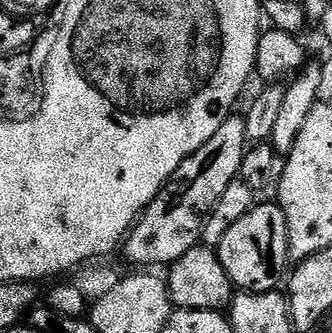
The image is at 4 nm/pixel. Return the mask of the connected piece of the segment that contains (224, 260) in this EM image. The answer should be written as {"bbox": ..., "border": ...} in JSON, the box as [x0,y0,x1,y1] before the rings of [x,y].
{"bbox":[218,203,290,293],"border":[[[257,203],[253,209],[246,211],[246,215],[242,215],[242,219],[238,219],[238,223],[234,223],[226,235],[222,235],[218,252],[222,267],[226,267],[226,275],[230,275],[237,290],[245,293],[279,290],[290,265],[286,215],[279,203]]]}

